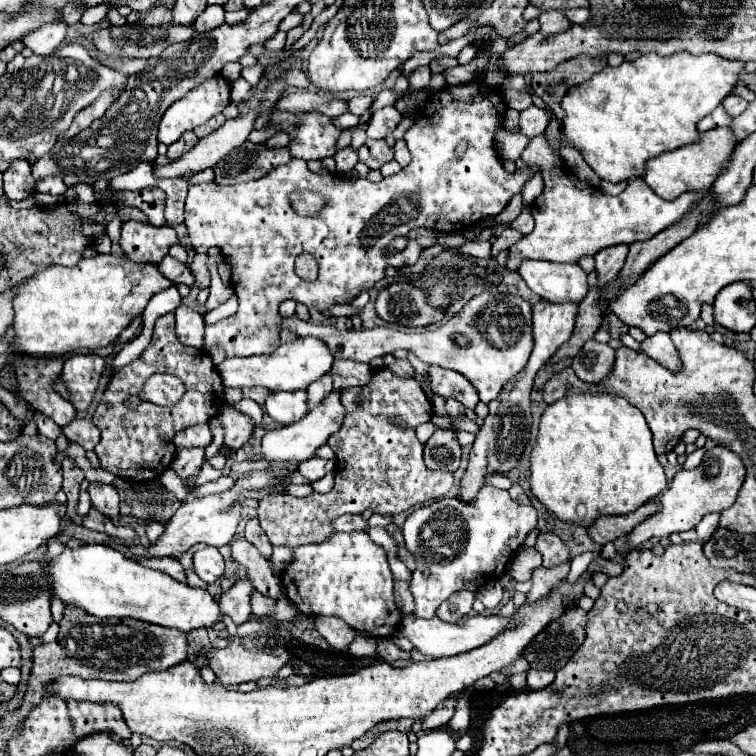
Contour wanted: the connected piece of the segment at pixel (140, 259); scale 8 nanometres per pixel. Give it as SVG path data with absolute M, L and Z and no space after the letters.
M125 221L121 229L121 249L135 263L159 263L169 247L177 243L175 229L169 225L153 227L137 221Z

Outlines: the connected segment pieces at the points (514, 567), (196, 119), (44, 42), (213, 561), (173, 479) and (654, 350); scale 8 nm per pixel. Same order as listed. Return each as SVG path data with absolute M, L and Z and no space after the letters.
M521 547L511 559L507 573L515 581L527 581L531 579L531 571L537 567L541 567L541 553L535 547Z
M221 75L207 79L203 85L189 91L163 113L157 133L159 141L171 145L181 137L183 131L195 129L197 125L209 121L213 115L221 113L231 103L229 93L231 85Z
M49 23L49 25L39 27L37 31L33 31L33 35L29 35L23 43L33 53L49 55L65 41L65 33L67 33L67 25L65 23Z
M195 545L195 547L191 547L191 551L193 551L195 573L205 583L213 583L213 581L217 581L223 575L223 557L221 557L217 547Z
M169 467L169 469L165 469L163 471L163 475L159 477L159 481L169 489L169 491L173 491L175 495L177 495L177 499L181 501L183 497L185 497L185 491L181 489L181 481L179 481L179 475Z
M659 331L651 337L647 337L645 341L641 341L641 351L671 371L679 371L679 367L681 367L677 349L675 349L669 333Z

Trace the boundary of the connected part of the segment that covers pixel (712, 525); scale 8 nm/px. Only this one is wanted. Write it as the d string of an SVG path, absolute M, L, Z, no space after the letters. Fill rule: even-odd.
M709 513L709 515L705 515L705 519L695 527L695 531L697 531L697 535L699 535L699 539L705 543L705 541L709 541L709 537L713 535L713 531L717 529L717 523L719 523L719 513Z

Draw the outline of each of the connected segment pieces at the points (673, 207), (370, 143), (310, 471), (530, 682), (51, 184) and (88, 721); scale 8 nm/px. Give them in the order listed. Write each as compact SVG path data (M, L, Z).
M545 135L533 137L521 155L527 167L537 167L543 175L545 189L533 203L533 217L535 229L531 235L525 235L509 249L507 269L517 271L517 253L521 259L543 259L555 263L577 263L583 255L595 255L597 251L617 245L617 243L635 243L645 241L657 235L659 231L671 227L673 223L681 221L685 215L693 211L693 207L709 195L709 189L699 191L685 191L675 201L665 201L659 197L649 197L649 187L641 185L641 179L629 181L627 189L617 197L603 195L599 188L590 186L577 177L571 177L569 171L561 169L561 161L557 155L551 153Z
M367 139L365 145L357 149L357 155L359 161L365 163L369 169L379 169L383 163L393 159L393 149L389 149L389 145L381 139Z
M313 457L313 459L305 461L305 463L301 463L297 471L299 471L305 479L309 479L309 483L313 483L313 481L321 479L325 473L329 473L333 467L335 467L335 461L327 461L327 459Z
M529 669L527 673L527 687L529 689L543 689L549 683L553 683L555 673L549 669Z
M47 177L47 179L41 179L41 183L37 183L35 189L49 195L63 195L67 191L67 185L57 177Z
M72 699L66 704L69 707L69 713L73 715L77 735L89 735L93 731L113 731L121 739L131 737L131 731L127 729L123 717L119 717L119 711L115 709L115 705Z

